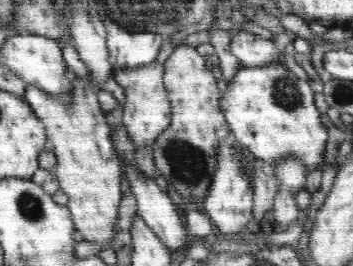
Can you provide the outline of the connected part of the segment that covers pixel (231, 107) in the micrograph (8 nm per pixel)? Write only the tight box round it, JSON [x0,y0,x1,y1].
[221,62,327,172]

